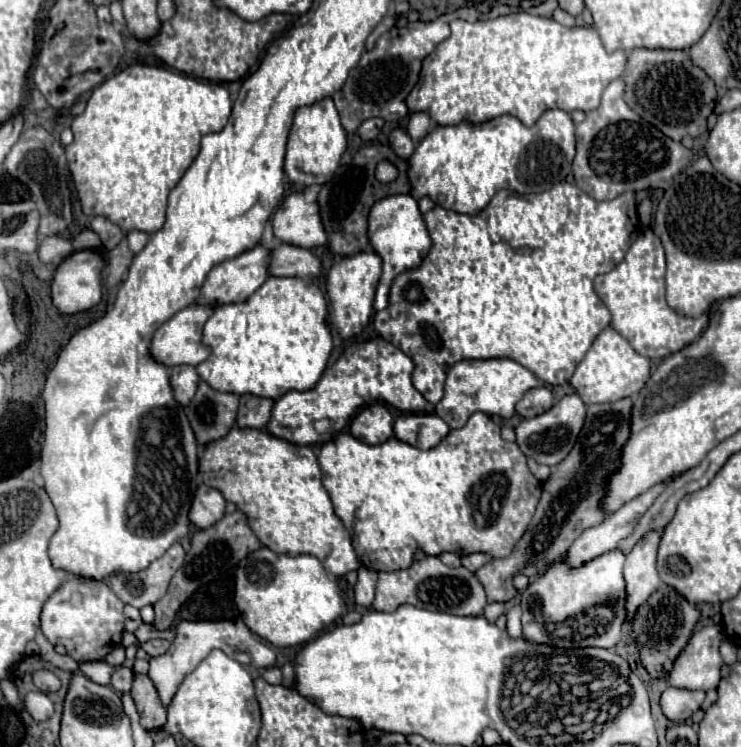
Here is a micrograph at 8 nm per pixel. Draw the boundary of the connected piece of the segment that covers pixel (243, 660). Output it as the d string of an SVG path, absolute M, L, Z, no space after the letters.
M217 620L217 622L179 622L177 630L175 630L175 640L171 642L171 648L157 658L151 658L149 664L149 676L159 692L159 698L163 700L163 704L169 704L173 694L177 692L179 682L183 680L183 676L187 676L187 672L191 672L211 650L223 650L227 656L231 656L233 660L237 660L243 666L253 666L253 668L271 668L275 666L275 652L259 642L251 630L243 624L243 620Z

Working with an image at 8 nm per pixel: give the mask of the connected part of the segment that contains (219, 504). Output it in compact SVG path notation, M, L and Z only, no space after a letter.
M201 484L195 492L195 498L189 510L189 520L197 528L209 528L217 520L221 520L223 514L225 514L225 500L221 492Z

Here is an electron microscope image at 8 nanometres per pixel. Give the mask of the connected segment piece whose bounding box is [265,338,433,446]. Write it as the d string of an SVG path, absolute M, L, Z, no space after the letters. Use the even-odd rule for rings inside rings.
M375 338L369 342L353 344L345 350L345 354L323 374L323 378L317 382L315 388L297 392L291 390L279 400L275 400L271 418L265 426L265 430L271 436L283 438L287 442L299 444L299 446L309 446L309 444L323 444L329 440L333 434L345 428L353 412L367 402L385 402L391 404L397 410L403 412L417 412L417 414L427 414L433 412L433 404L429 404L411 384L411 372L413 372L413 362L407 354L403 354L399 348L395 348L391 342L383 338ZM315 420L329 420L331 430L321 436L315 432L313 422Z

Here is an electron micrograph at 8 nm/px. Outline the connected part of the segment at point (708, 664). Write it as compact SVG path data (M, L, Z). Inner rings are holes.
M705 626L697 630L675 658L667 682L685 690L717 688L723 666L723 658L719 654L723 638L725 632L721 626Z

